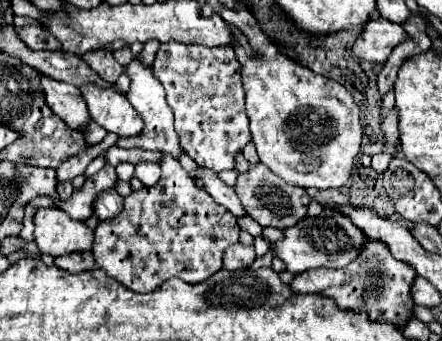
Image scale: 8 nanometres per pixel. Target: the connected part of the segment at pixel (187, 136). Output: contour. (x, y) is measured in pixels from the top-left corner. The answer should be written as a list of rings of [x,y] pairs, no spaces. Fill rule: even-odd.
[[[163,43],[153,63],[153,75],[167,91],[167,103],[175,113],[175,131],[187,155],[215,173],[235,169],[235,155],[251,141],[251,133],[243,103],[241,65],[233,47]]]

